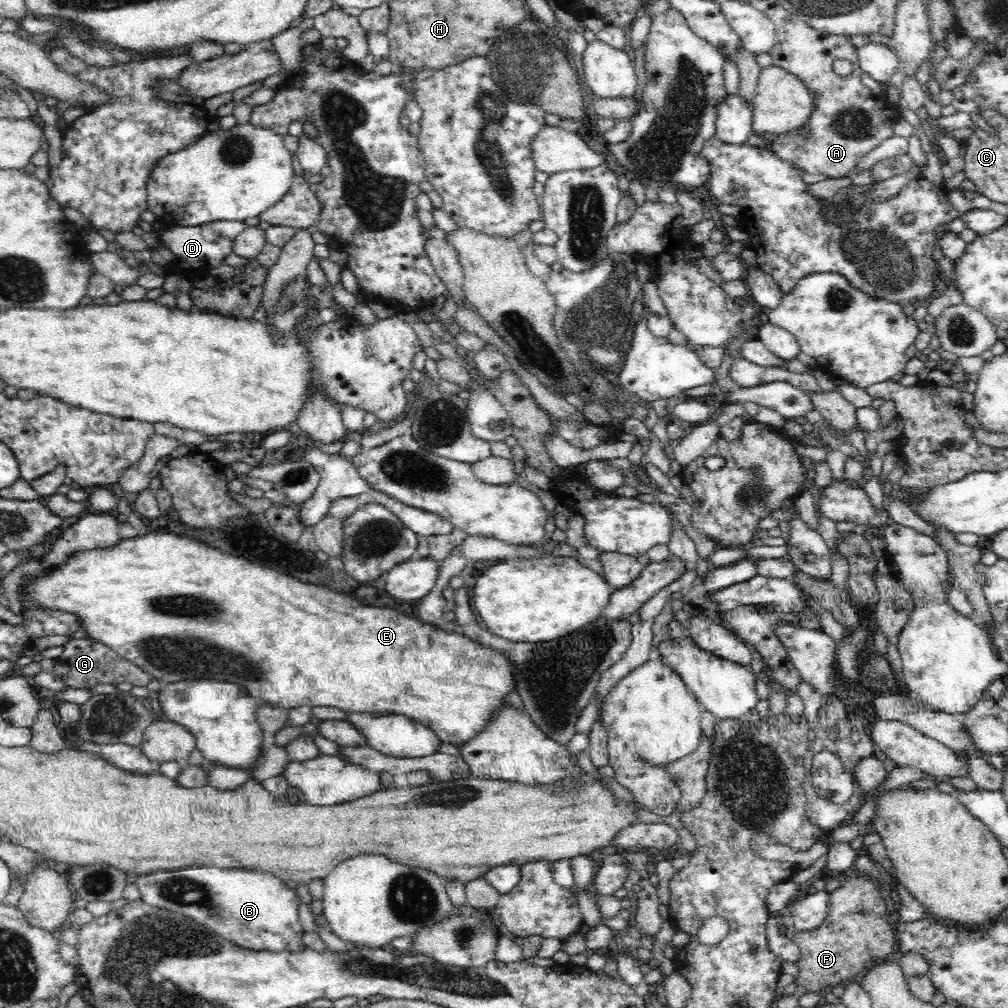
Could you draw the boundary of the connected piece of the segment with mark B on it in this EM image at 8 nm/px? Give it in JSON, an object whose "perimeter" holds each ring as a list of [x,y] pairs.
{"perimeter":[[[186,868],[186,870],[156,870],[156,872],[136,876],[134,884],[140,890],[140,900],[154,908],[166,909],[172,913],[184,914],[196,922],[208,926],[218,936],[248,948],[248,950],[300,951],[306,948],[302,938],[306,931],[300,924],[298,905],[301,900],[296,890],[288,888],[282,878],[264,872],[248,872],[242,868]]]}

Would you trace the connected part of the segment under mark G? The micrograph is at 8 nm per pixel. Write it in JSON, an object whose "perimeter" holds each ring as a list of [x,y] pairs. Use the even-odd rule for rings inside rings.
{"perimeter":[[[90,637],[70,639],[62,645],[62,653],[54,660],[51,673],[58,676],[70,688],[90,689],[96,684],[122,684],[131,682],[133,686],[146,686],[152,680],[152,675],[142,670],[132,661],[127,661],[109,646]]]}

